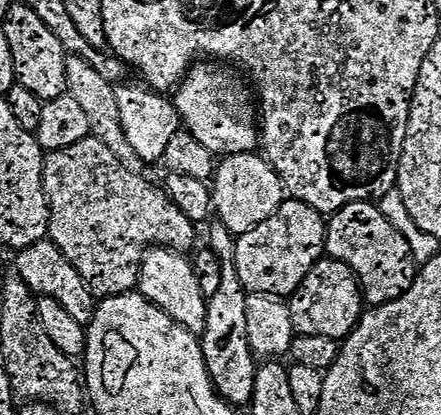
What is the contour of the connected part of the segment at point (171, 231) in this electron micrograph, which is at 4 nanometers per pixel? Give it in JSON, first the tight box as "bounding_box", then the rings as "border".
{"bounding_box":[43,137,193,300],"border":[[[93,137],[77,141],[77,145],[69,145],[69,149],[52,151],[43,160],[43,188],[51,214],[47,222],[50,242],[55,243],[69,265],[81,273],[96,300],[132,294],[138,288],[139,269],[148,251],[157,247],[180,253],[192,250],[193,225],[189,217],[185,217],[185,213],[173,205],[166,190],[159,188],[158,191],[143,177],[138,171],[125,169],[125,165],[113,157],[113,152]]]}

